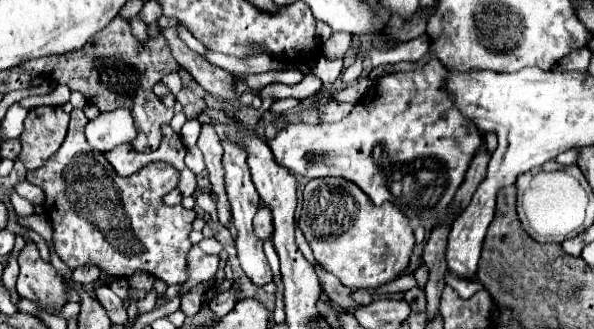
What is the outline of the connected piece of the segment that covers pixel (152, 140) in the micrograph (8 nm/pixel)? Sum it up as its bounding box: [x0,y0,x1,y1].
[20,17,180,153]

